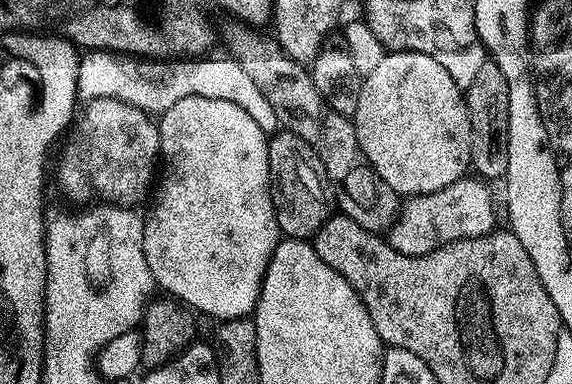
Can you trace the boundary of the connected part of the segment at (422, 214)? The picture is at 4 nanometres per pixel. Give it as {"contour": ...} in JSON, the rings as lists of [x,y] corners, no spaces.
{"contour":[[[465,177],[434,193],[411,196],[400,207],[398,218],[388,227],[386,238],[398,253],[425,255],[447,243],[487,235],[497,226],[489,184],[476,177]]]}

